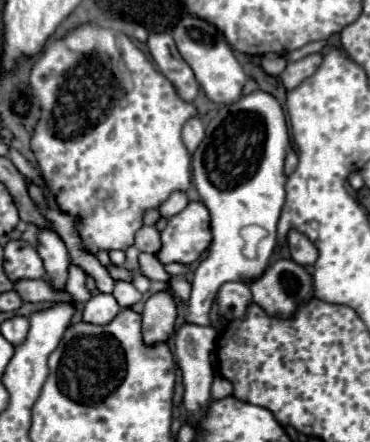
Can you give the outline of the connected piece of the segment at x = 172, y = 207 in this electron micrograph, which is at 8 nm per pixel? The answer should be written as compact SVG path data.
M175 191L175 193L169 195L167 201L163 201L163 203L159 205L159 213L161 213L163 219L169 219L169 217L177 215L179 211L183 211L183 209L187 207L187 203L189 203L187 195L185 195L183 191Z

